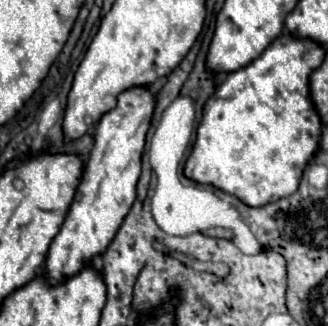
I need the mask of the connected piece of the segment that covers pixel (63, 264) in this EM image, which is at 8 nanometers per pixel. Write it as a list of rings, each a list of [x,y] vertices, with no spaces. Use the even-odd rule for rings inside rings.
[[[130,88],[118,96],[116,108],[108,110],[94,132],[94,148],[86,160],[82,184],[76,190],[76,198],[70,212],[50,244],[46,258],[46,278],[50,284],[62,282],[74,276],[88,264],[96,254],[104,252],[112,236],[118,232],[122,220],[130,212],[136,200],[136,182],[142,172],[142,152],[146,144],[146,134],[156,108],[156,94],[144,88]]]

